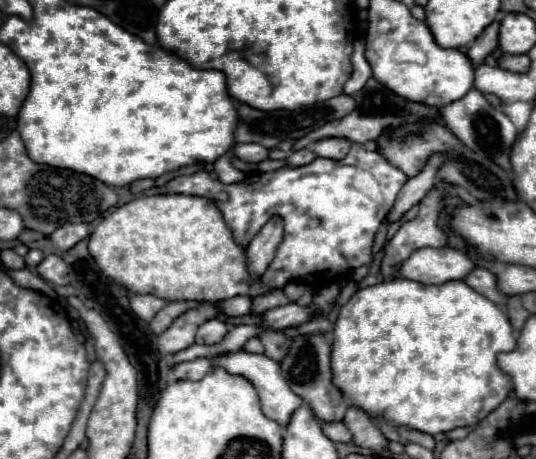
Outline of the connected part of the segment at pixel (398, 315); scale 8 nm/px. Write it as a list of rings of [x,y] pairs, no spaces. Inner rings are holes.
[[[394,278],[394,280],[384,280],[384,282],[368,286],[368,288],[360,288],[340,308],[338,320],[334,324],[334,342],[332,342],[332,362],[330,362],[332,384],[346,398],[350,398],[352,406],[366,412],[368,416],[390,422],[392,426],[406,426],[406,428],[422,430],[422,432],[434,436],[434,434],[440,434],[440,432],[450,432],[458,426],[476,424],[478,420],[484,420],[492,410],[496,410],[504,402],[504,398],[512,390],[512,384],[510,384],[510,378],[496,366],[496,354],[510,352],[514,348],[516,348],[516,338],[514,338],[514,332],[512,332],[512,326],[510,326],[506,314],[494,302],[490,302],[488,298],[482,298],[482,294],[470,290],[462,280],[444,282],[440,286],[428,286],[428,284],[420,284],[420,282],[412,282],[412,280]]]

